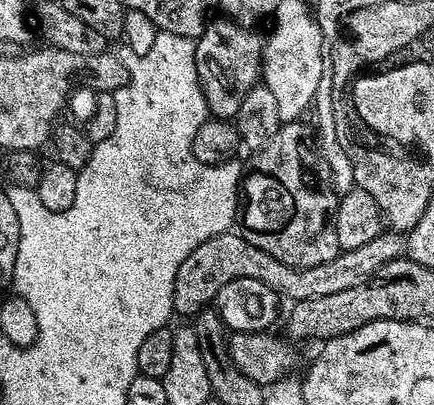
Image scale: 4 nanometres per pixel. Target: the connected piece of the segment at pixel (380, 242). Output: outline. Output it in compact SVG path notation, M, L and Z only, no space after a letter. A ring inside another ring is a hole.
M229 231L219 233L217 237L206 239L178 267L178 275L174 279L174 291L172 295L172 308L177 314L195 314L205 308L209 303L215 302L218 291L226 287L239 277L246 279L258 279L258 283L266 283L281 298L289 297L289 302L295 303L306 299L322 299L322 295L334 295L338 291L346 291L346 287L354 287L362 279L366 279L378 267L382 267L387 261L394 261L405 252L406 241L399 233L381 231L370 243L362 243L357 249L345 249L330 263L322 263L318 267L306 267L295 269L289 265L283 265L274 255L266 255L258 247L249 245L248 240L239 232Z

